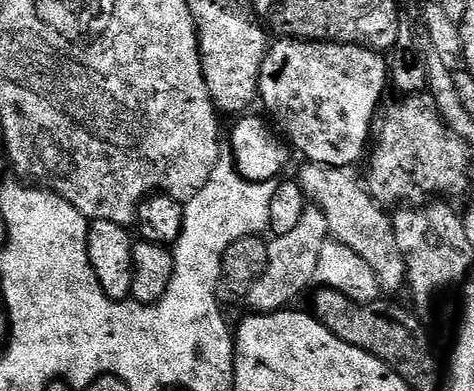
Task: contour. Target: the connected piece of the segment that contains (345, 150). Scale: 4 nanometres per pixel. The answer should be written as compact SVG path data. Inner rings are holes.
M337 40L295 42L298 43L287 52L282 62L282 71L278 74L278 102L286 109L290 126L303 152L314 164L353 166L360 163L362 157L367 157L376 130L378 105L382 102L386 84L388 88L388 62L386 64L376 51L370 50L374 48L366 44L347 44Z

